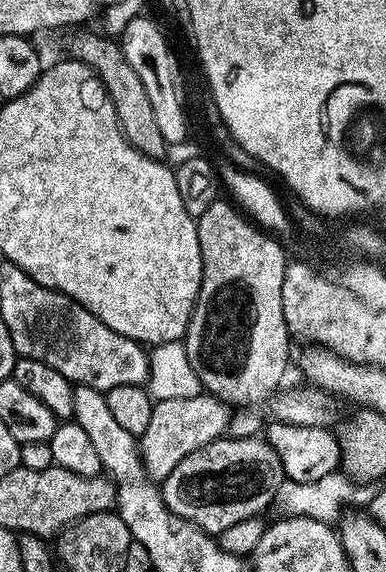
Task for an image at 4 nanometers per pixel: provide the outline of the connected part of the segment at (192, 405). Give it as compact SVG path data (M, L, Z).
M201 393L196 397L179 397L153 402L150 426L146 428L146 433L138 439L140 462L144 464L144 474L153 481L163 481L170 473L174 473L174 469L186 457L203 452L206 445L221 438L229 430L230 414L228 415L228 411L230 412L229 404L207 393Z

